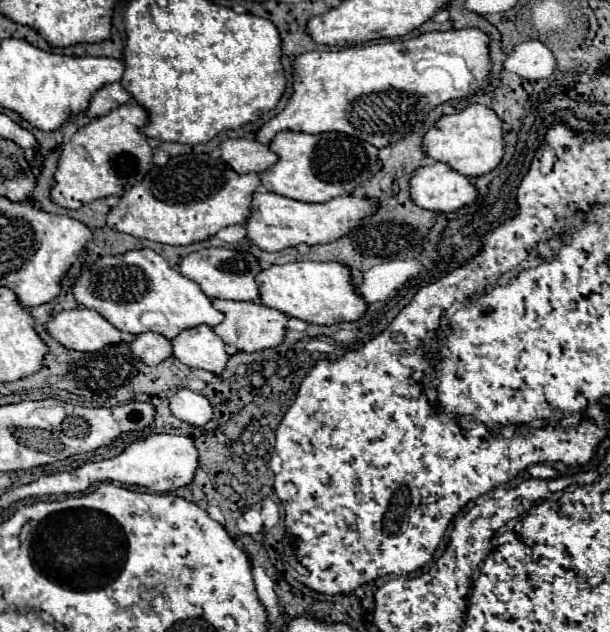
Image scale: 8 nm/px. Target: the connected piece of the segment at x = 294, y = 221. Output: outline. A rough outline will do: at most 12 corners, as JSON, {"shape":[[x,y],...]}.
{"shape":[[260,190],[244,222],[266,252],[334,242],[368,198],[306,204]]}

